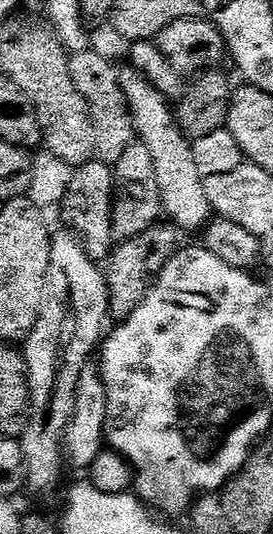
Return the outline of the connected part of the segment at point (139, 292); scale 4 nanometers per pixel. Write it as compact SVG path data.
M158 222L150 226L150 230L142 230L142 234L117 243L103 269L104 281L108 287L108 311L113 321L122 322L130 318L130 314L134 314L134 310L142 306L148 292L162 274L162 270L180 251L182 247L180 239L182 233L175 224Z

